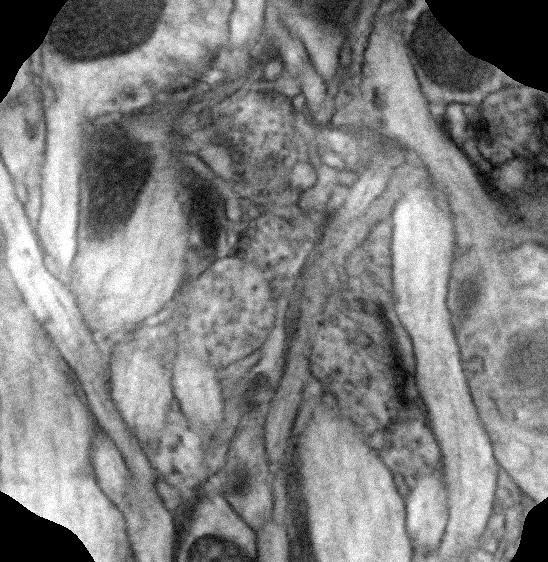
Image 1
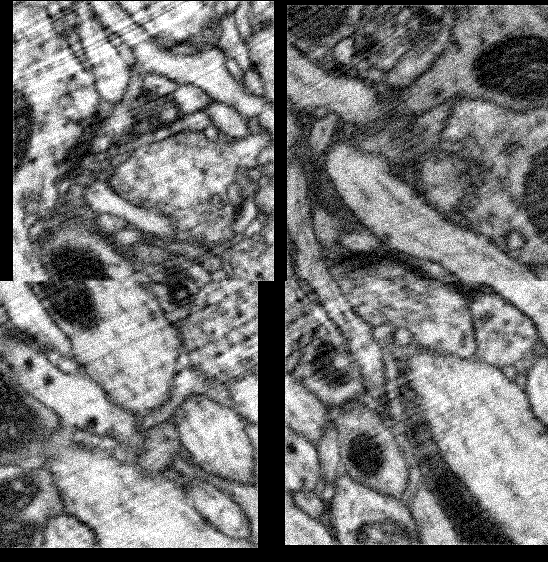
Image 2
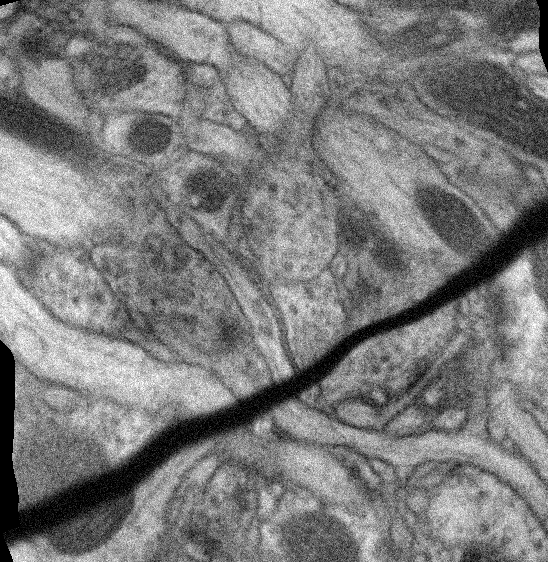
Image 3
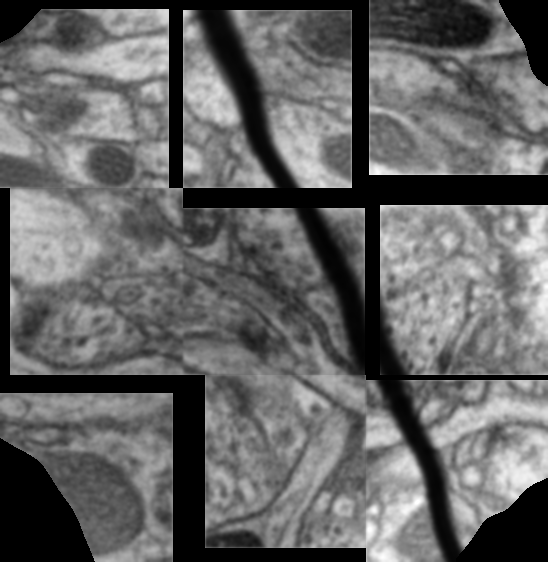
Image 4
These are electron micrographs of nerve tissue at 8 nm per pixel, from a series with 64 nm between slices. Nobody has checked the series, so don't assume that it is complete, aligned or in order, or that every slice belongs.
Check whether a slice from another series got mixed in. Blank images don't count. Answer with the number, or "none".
none

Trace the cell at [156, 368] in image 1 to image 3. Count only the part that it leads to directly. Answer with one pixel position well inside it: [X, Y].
[262, 95]

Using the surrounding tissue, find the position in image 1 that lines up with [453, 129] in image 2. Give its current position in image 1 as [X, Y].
[508, 254]

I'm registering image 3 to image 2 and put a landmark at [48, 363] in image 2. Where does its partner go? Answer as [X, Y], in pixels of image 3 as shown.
[464, 156]

